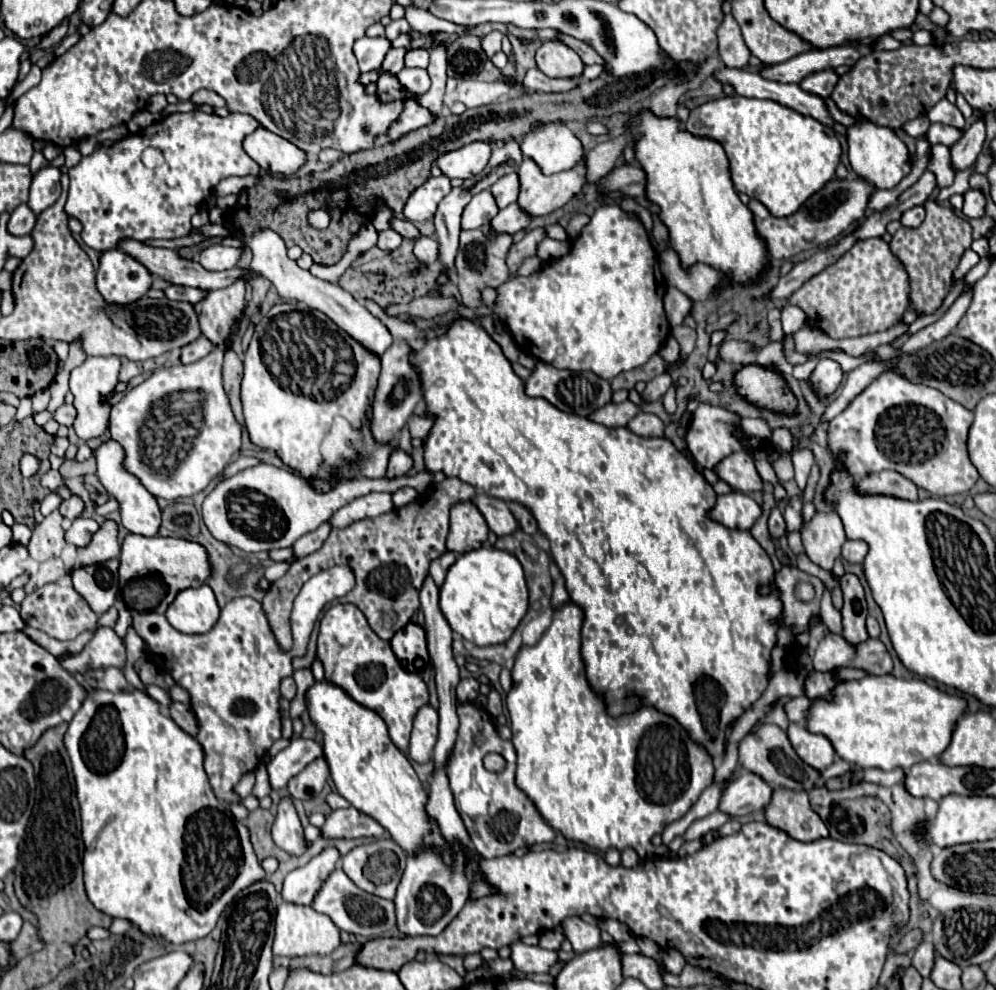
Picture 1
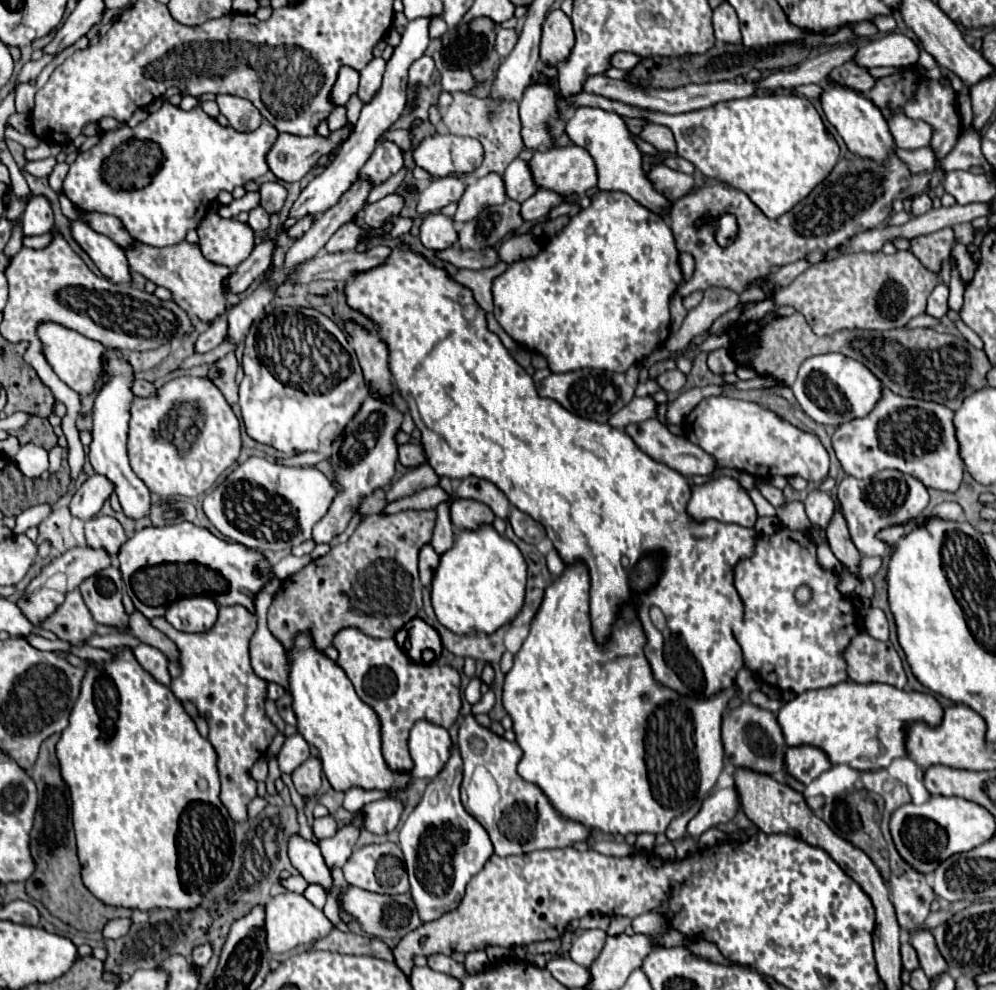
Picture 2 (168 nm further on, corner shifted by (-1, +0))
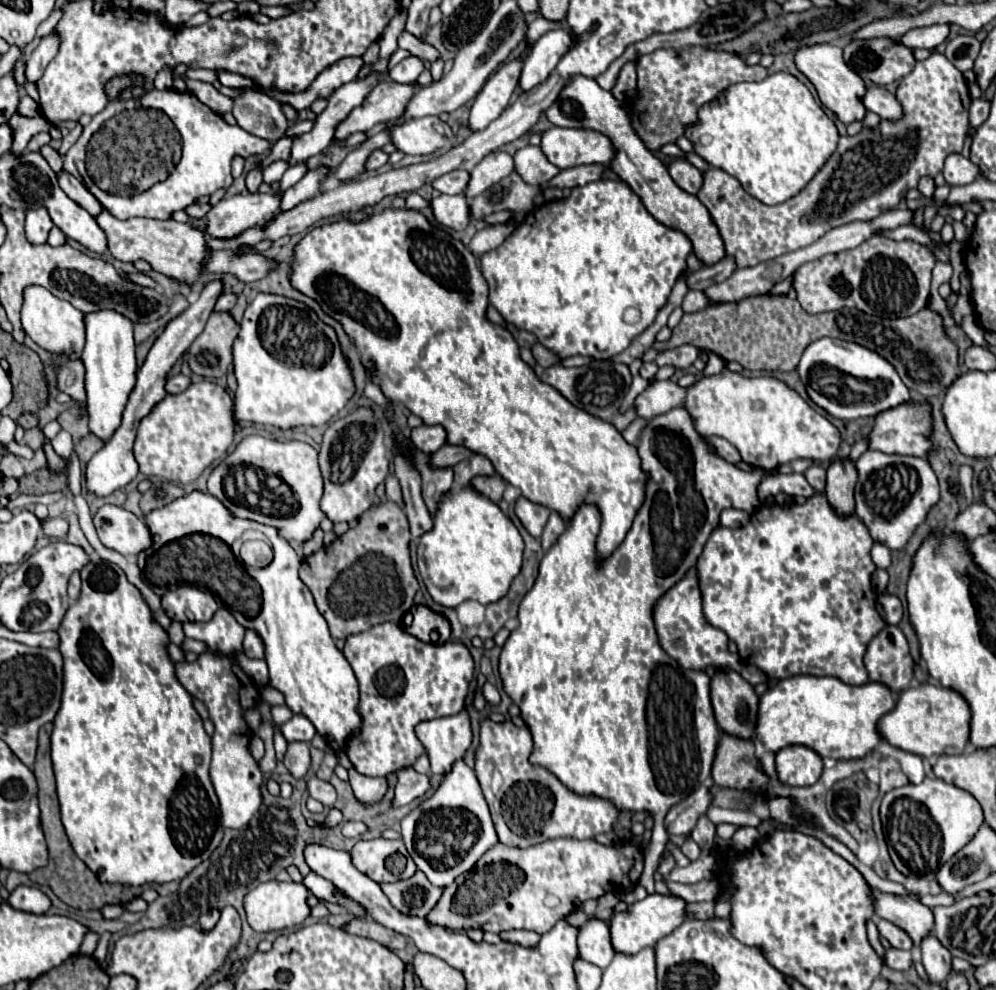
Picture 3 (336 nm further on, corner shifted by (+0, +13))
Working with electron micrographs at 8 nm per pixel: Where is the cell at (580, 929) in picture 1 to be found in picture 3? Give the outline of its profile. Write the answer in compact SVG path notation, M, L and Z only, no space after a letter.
M591 920L581 926L579 932L579 954L583 960L605 968L615 956L609 926L603 920Z

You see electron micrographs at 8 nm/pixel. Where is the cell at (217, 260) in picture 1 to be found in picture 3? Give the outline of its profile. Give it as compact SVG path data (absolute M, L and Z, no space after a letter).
M281 192L273 194L237 194L223 198L213 206L207 216L207 232L215 238L235 238L243 230L265 222L273 212L279 210Z

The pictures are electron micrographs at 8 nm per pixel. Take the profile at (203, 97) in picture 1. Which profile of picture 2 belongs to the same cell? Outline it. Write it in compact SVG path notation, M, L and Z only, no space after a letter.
M216 95L216 103L220 107L220 111L228 117L230 125L238 131L244 131L244 129L256 129L264 117L260 115L258 117L258 109L242 99L242 97L236 97L236 95Z

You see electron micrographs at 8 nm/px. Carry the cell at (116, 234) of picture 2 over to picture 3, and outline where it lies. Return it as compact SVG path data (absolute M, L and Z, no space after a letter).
M65 170L57 172L57 182L59 182L59 188L71 200L75 200L79 206L83 206L91 216L97 216L103 210L103 206L97 202L97 198L93 198L93 194L89 194L89 190L85 190L85 186L77 178L73 178L69 172L65 172Z

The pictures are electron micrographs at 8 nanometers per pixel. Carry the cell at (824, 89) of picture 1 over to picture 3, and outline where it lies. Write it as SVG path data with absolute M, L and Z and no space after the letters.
M871 38L851 40L845 48L845 62L863 80L887 86L907 76L915 66L913 48L903 46L893 38Z

